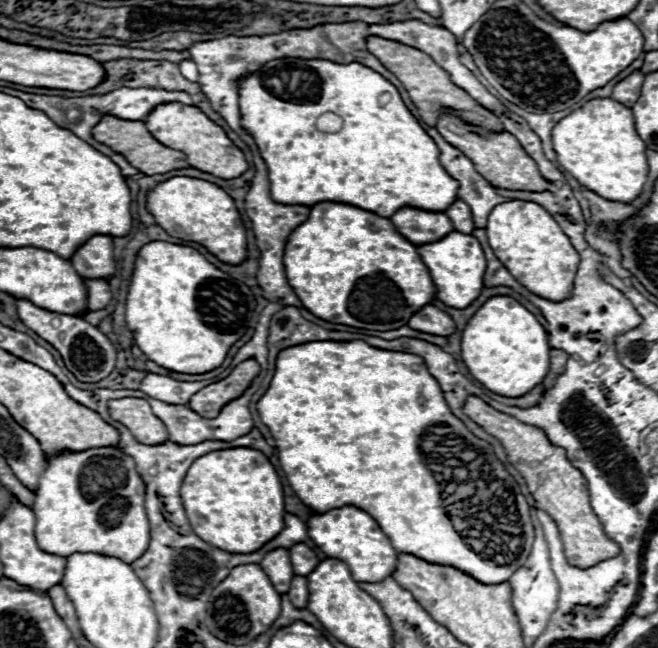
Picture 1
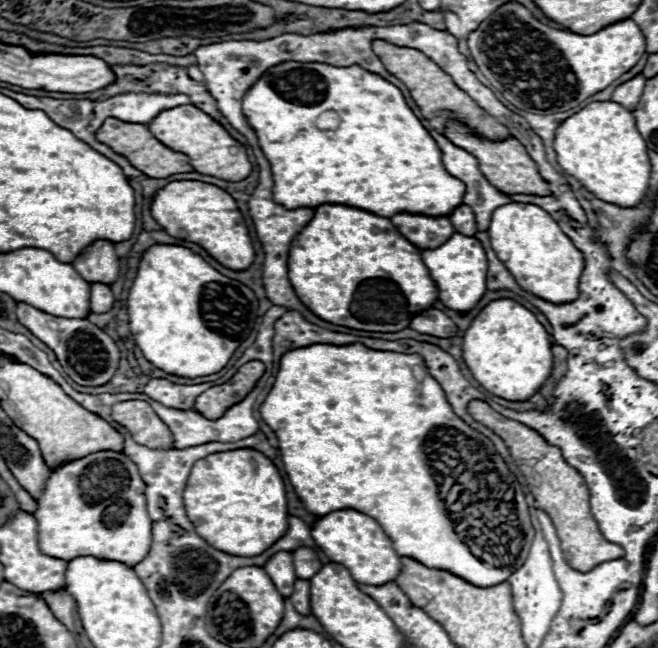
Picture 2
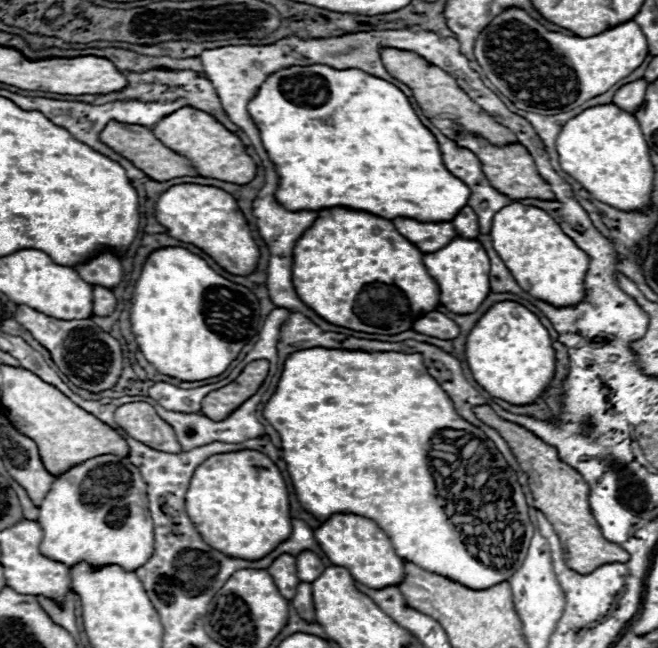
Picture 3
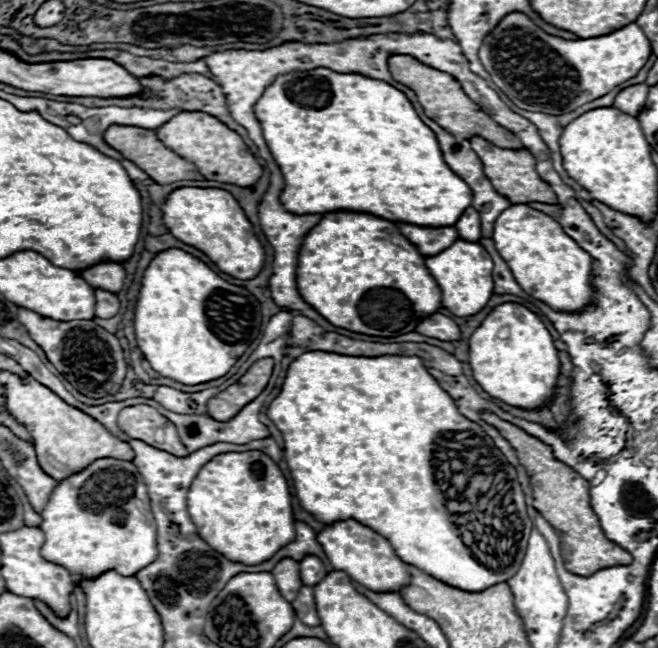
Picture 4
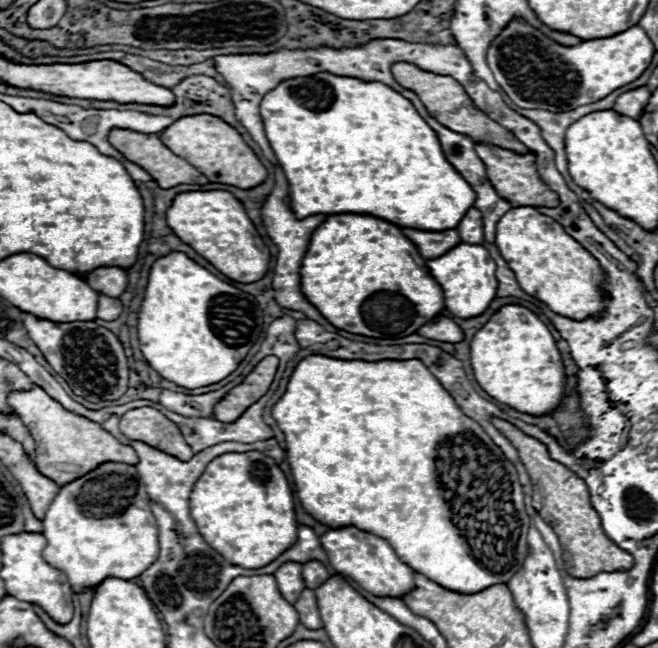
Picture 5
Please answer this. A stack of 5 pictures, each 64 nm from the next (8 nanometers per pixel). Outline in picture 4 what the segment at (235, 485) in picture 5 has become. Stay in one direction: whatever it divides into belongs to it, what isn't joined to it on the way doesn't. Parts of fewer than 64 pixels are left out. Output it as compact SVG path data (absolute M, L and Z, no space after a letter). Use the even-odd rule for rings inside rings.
M260 450L218 454L206 466L202 466L200 474L194 478L188 492L188 514L192 522L198 526L198 534L202 540L214 546L214 550L222 552L224 558L244 562L246 566L262 564L264 560L272 558L286 542L292 542L296 536L288 482L278 464Z

